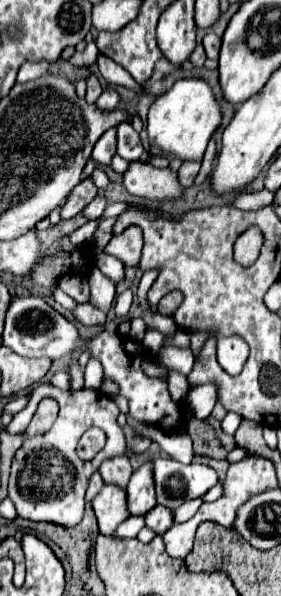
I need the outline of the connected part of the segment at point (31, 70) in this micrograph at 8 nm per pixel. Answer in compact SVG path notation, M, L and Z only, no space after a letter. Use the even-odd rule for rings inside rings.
M41 61L41 63L23 63L23 67L19 69L19 75L17 75L17 81L19 83L25 83L25 81L31 81L31 79L37 79L39 75L45 75L49 73L49 67L55 65L53 61Z

